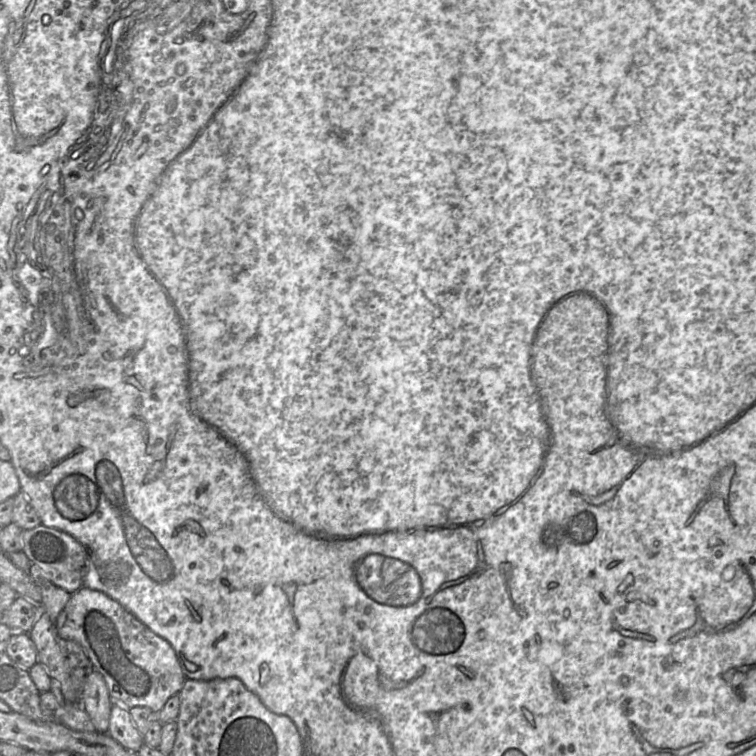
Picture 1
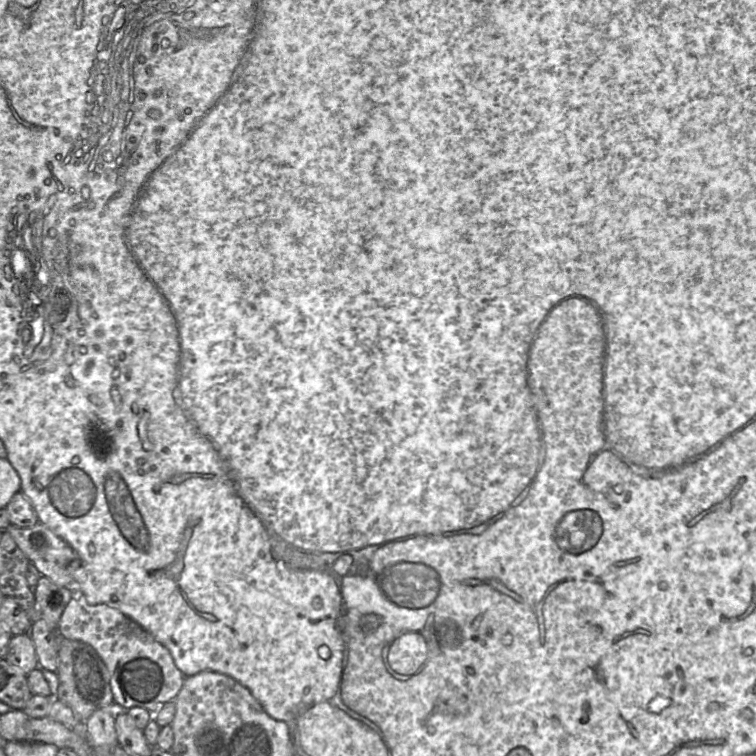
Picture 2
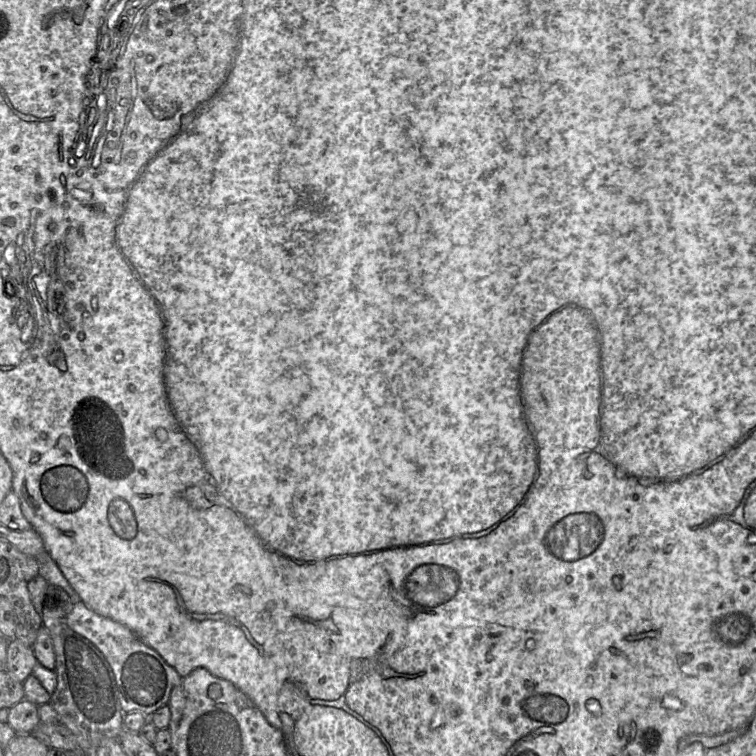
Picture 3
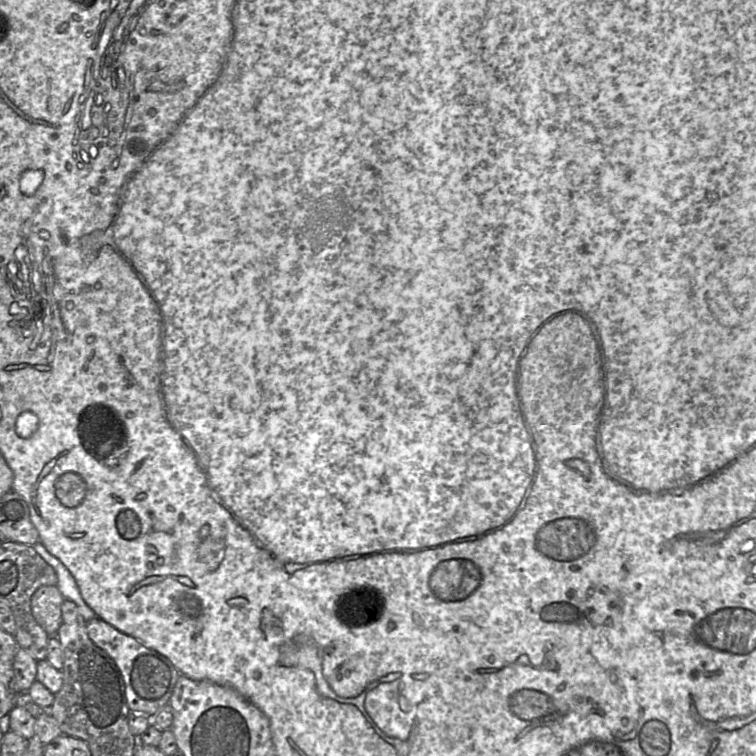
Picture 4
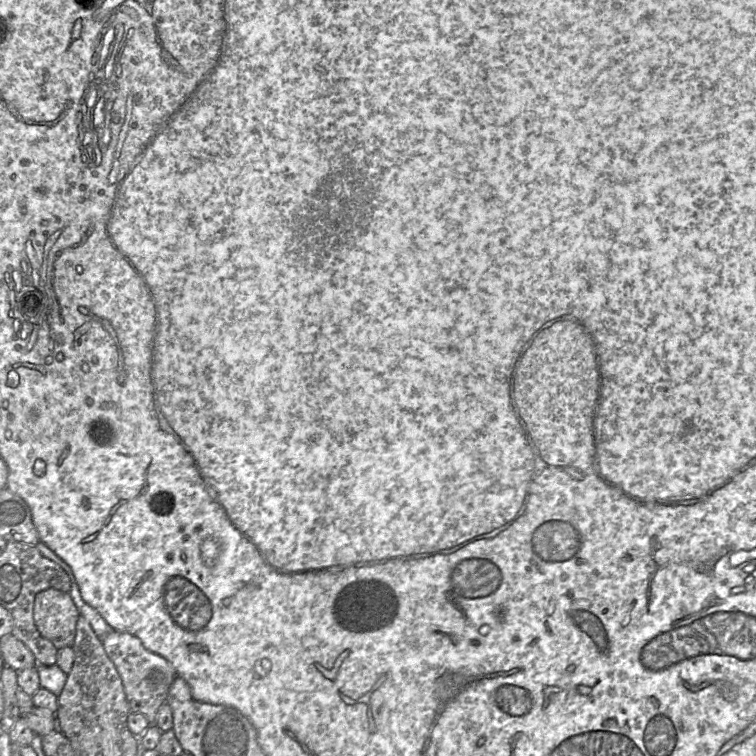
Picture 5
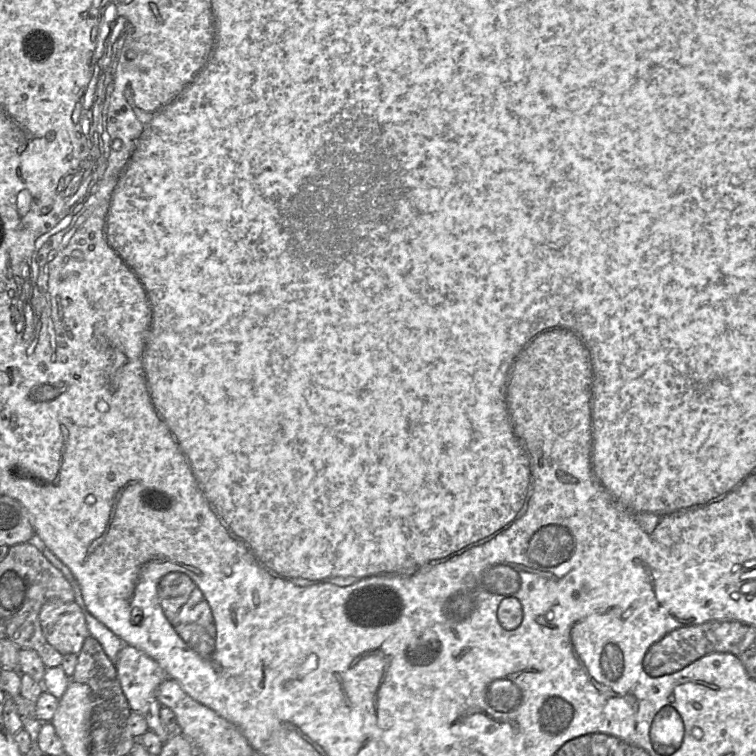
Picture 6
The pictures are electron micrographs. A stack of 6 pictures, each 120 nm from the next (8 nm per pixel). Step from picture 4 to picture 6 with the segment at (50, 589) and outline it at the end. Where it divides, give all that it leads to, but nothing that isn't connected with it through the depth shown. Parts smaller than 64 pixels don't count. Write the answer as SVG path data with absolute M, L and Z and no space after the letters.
M46 601L40 609L39 621L46 641L63 656L77 655L90 635L85 616L75 601Z

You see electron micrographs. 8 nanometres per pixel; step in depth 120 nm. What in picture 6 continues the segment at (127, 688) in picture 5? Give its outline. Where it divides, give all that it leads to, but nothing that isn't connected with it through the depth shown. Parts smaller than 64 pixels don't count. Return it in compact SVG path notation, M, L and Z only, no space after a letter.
M127 644L119 651L115 661L115 668L131 711L142 715L146 720L148 731L153 731L162 742L165 742L174 733L169 733L160 720L160 708L162 705L157 700L156 690L168 678L166 672L151 657Z

